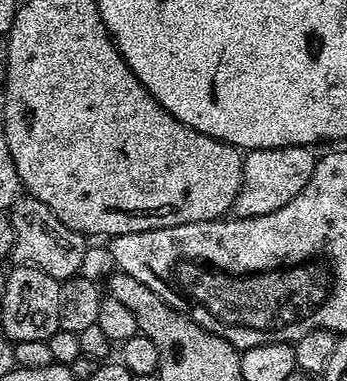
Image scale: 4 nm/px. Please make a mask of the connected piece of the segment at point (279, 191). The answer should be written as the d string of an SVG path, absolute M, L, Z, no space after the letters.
M294 145L284 149L250 150L243 158L243 186L233 206L234 216L256 217L257 215L269 215L269 211L277 211L281 207L285 207L285 203L289 203L295 198L305 187L305 183L309 183L317 160L317 153L315 152L314 148L305 145Z

